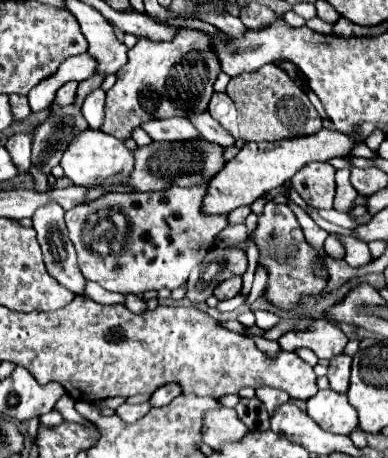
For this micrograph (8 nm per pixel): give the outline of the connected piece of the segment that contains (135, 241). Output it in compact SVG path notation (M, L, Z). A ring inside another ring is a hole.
M208 182L188 188L170 186L158 192L108 192L94 202L86 202L68 210L66 226L70 240L80 250L78 266L82 276L110 292L122 294L144 294L148 290L174 290L182 286L188 280L192 268L198 266L212 250L216 236L228 226L228 214L206 214L202 210L206 188ZM112 212L120 212L128 218L128 238L120 254L112 252L102 256L84 244L82 232L88 218L108 216Z

